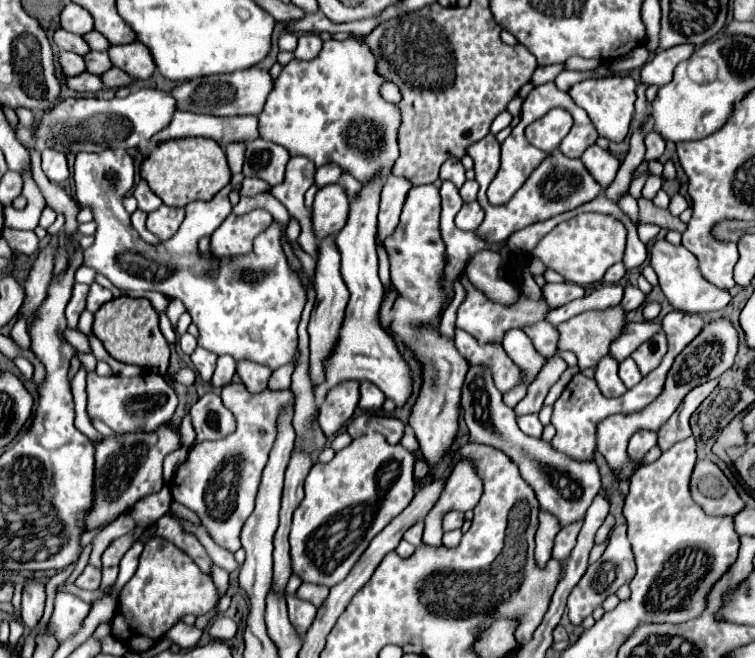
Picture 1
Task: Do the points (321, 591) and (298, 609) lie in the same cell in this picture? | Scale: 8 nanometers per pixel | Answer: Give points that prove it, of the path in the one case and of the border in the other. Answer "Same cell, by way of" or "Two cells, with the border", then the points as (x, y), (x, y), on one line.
Two cells, with the border (296, 593), (301, 599), (307, 600), (317, 607)

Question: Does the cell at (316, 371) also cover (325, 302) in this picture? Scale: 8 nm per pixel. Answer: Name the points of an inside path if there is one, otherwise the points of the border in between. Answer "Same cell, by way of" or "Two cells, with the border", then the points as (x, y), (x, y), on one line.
Same cell, by way of (317, 337)

